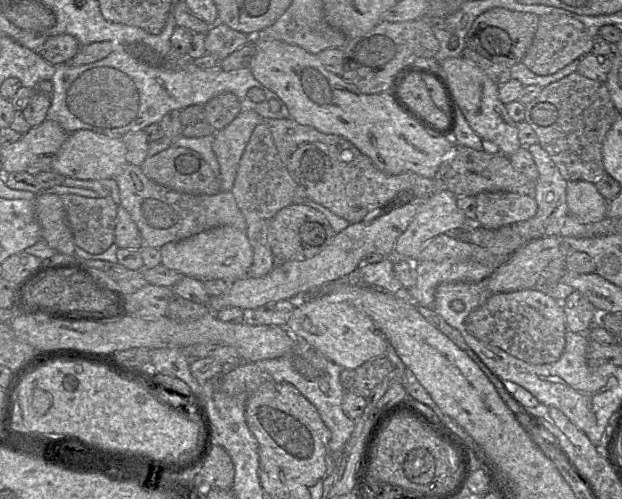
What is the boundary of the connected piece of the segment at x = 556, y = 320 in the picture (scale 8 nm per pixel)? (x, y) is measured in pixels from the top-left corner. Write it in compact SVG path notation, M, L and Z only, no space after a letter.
M536 289L492 294L466 318L467 331L532 365L556 362L566 344L567 325L561 301Z

